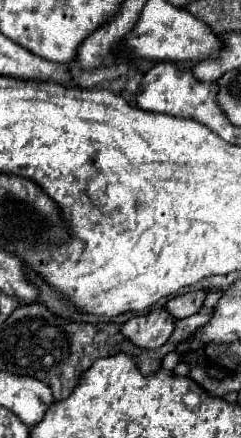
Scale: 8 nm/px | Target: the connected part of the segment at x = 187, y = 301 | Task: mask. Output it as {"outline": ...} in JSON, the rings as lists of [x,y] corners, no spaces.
{"outline":[[[203,290],[181,294],[181,296],[173,298],[173,300],[169,300],[165,308],[167,308],[175,318],[187,318],[187,316],[199,312],[199,308],[201,308],[201,304],[203,304],[203,300],[205,300],[205,294],[207,294],[207,292],[203,292]]]}

